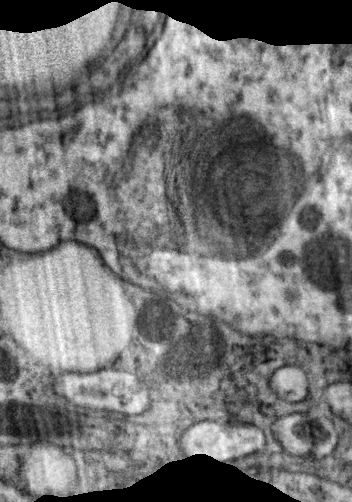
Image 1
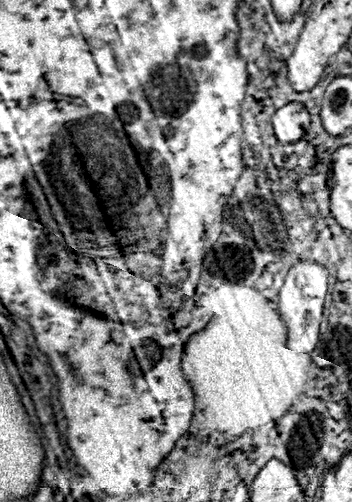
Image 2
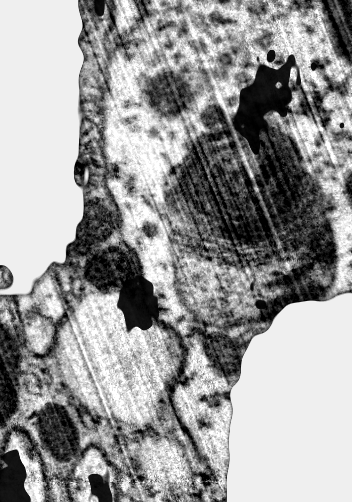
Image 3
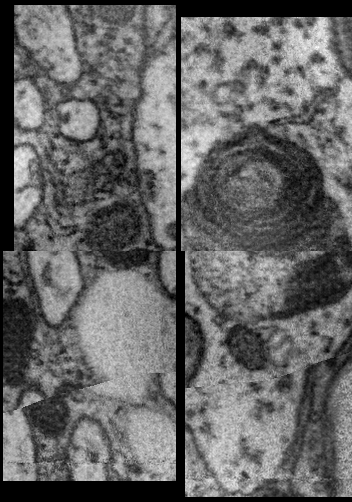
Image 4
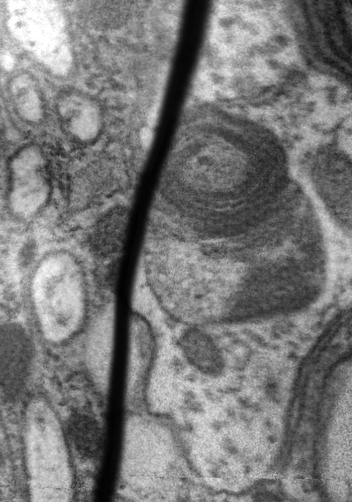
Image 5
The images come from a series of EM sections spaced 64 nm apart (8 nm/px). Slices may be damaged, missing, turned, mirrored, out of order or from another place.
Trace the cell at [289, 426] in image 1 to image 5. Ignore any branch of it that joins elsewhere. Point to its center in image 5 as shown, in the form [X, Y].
[26, 96]

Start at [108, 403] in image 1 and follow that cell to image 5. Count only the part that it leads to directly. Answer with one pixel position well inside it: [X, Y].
[57, 284]

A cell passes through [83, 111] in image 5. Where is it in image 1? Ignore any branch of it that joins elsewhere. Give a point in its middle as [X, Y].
[291, 383]

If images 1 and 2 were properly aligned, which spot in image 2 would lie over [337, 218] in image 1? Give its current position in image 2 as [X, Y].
[126, 85]

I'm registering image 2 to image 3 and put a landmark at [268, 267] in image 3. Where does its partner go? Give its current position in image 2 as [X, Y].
[96, 273]

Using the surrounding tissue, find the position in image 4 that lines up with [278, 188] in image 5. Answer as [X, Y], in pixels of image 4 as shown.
[316, 207]

